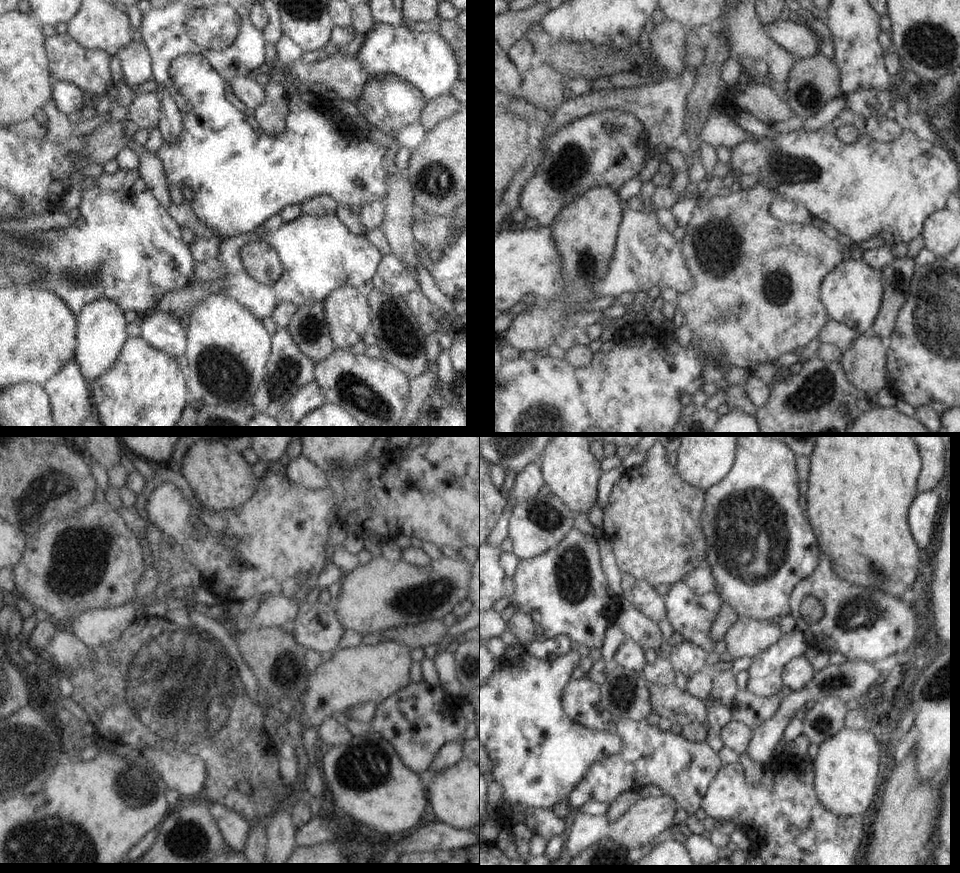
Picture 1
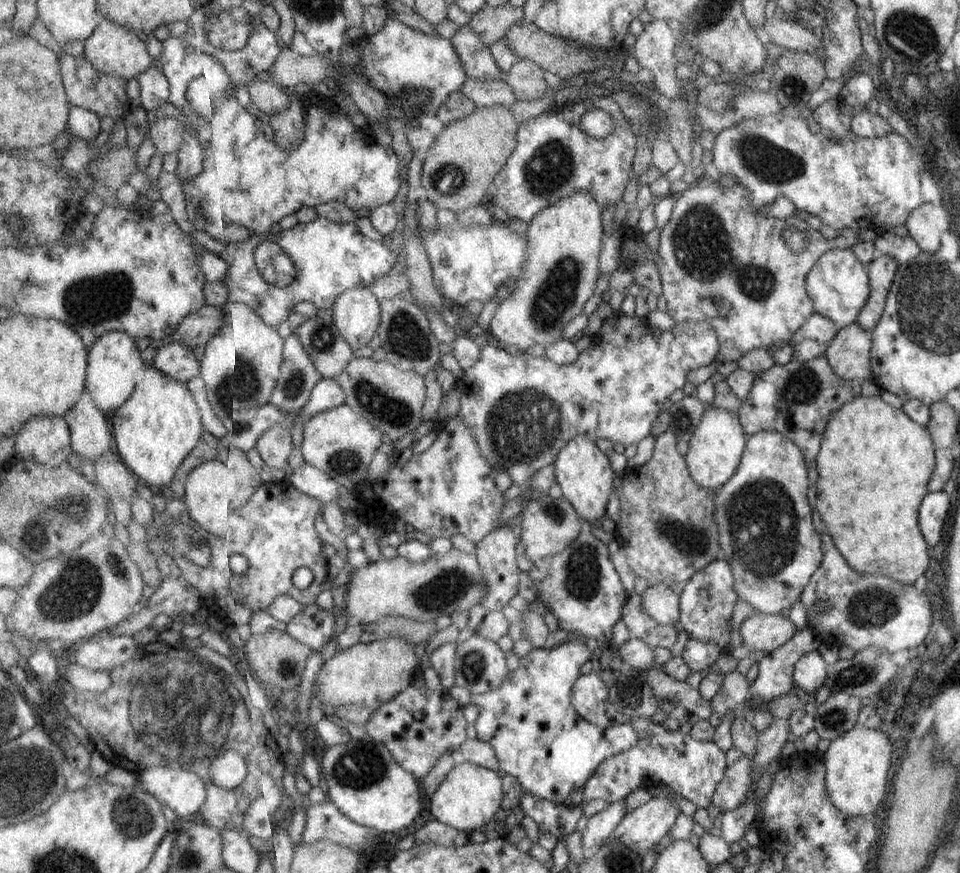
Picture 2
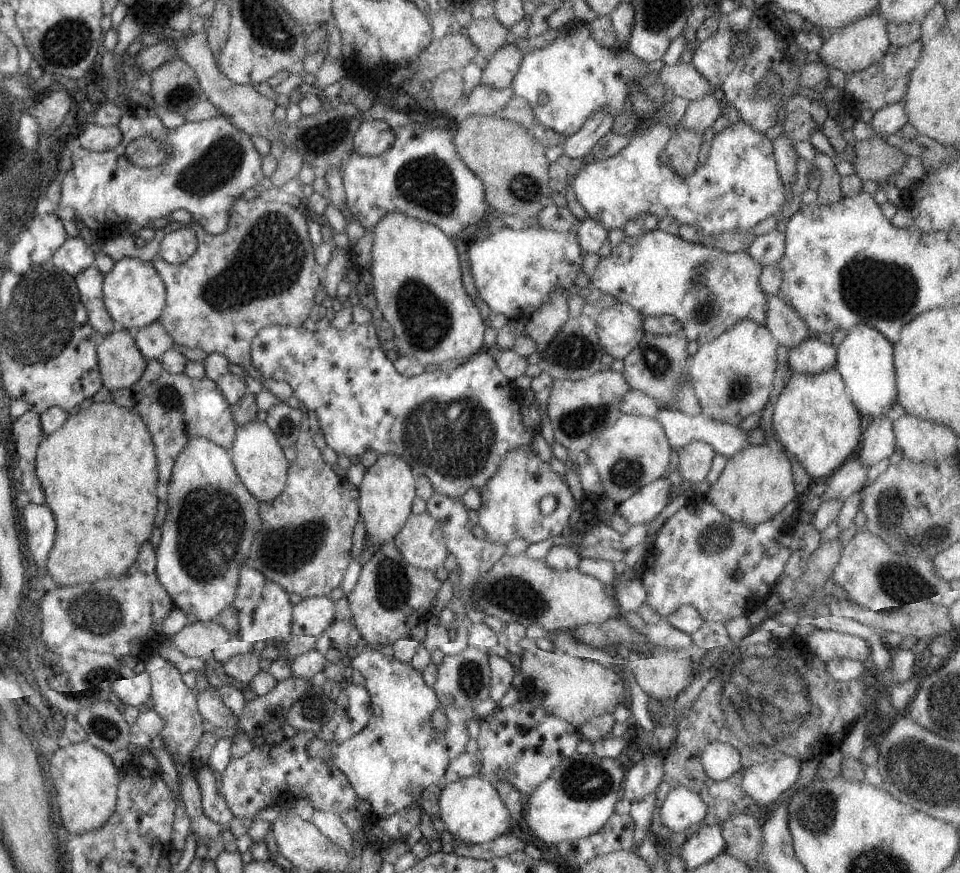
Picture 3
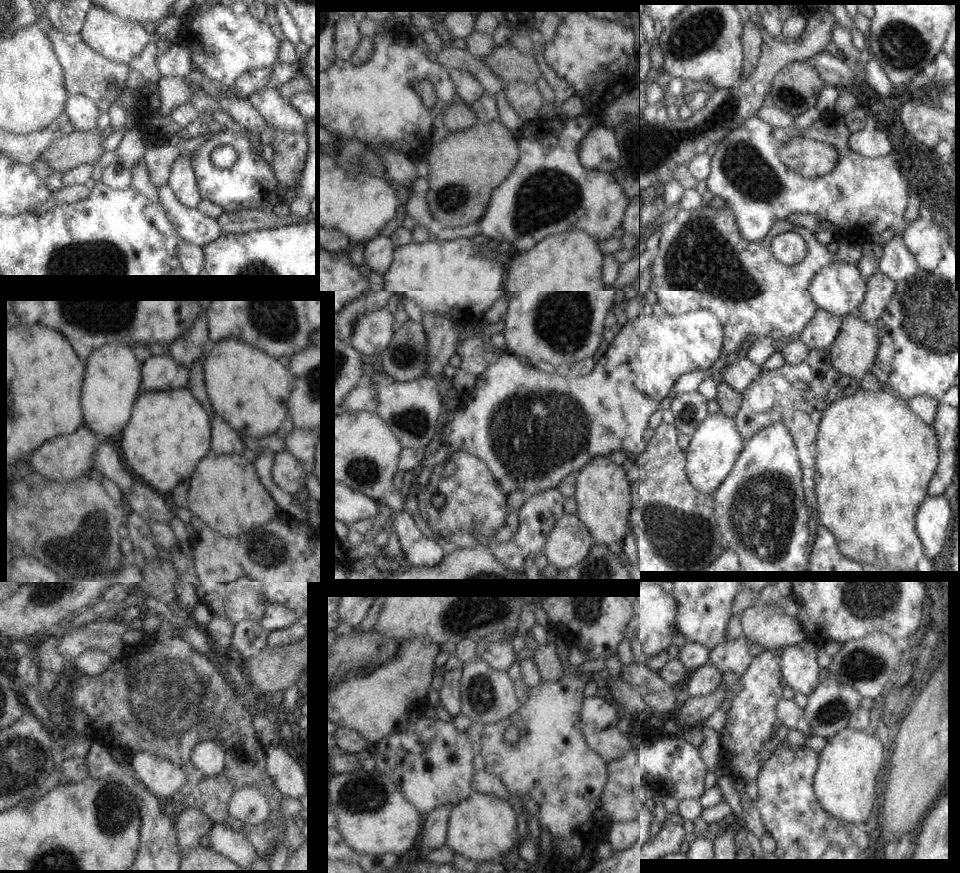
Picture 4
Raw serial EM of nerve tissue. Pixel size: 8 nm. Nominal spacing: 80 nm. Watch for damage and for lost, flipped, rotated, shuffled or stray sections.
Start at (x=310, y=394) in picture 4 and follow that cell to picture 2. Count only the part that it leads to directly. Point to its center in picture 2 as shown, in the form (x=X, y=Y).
(x=331, y=353)

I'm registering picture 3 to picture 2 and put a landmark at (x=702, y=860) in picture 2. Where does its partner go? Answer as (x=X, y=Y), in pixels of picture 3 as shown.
(x=241, y=872)

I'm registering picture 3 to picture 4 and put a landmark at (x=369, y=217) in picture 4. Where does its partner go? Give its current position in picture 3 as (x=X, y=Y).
(x=604, y=205)

